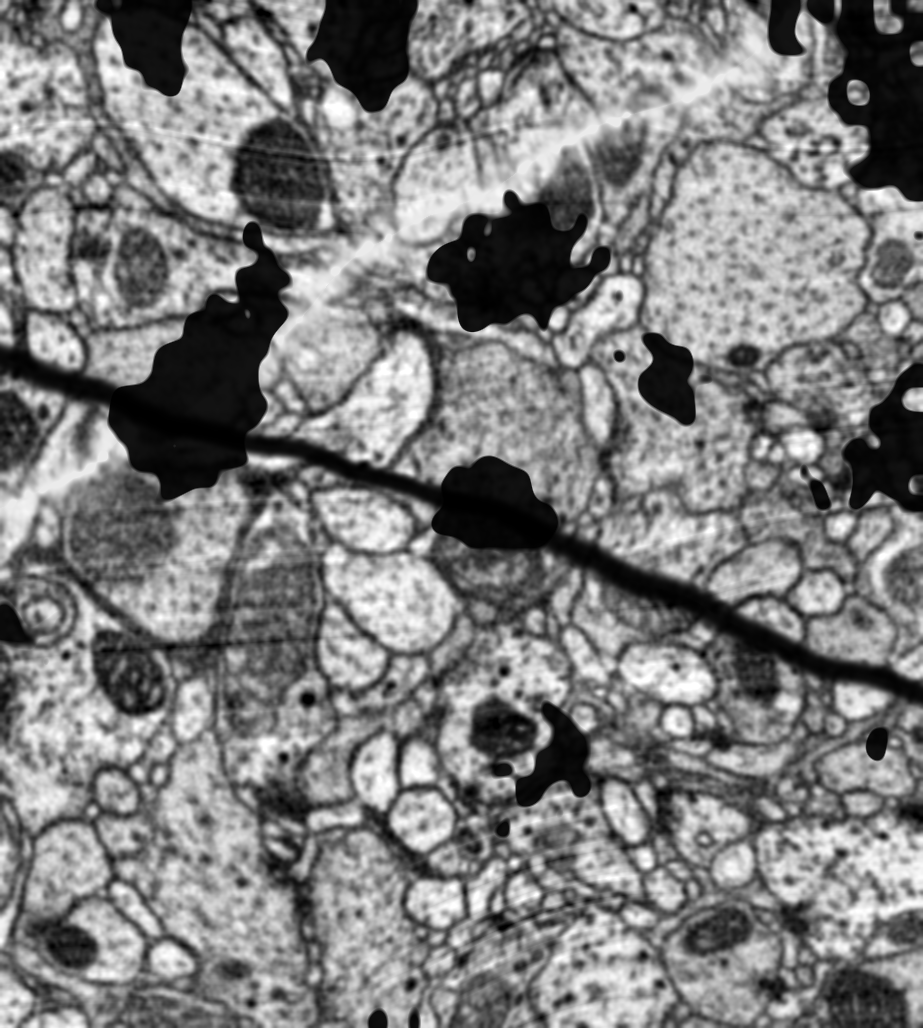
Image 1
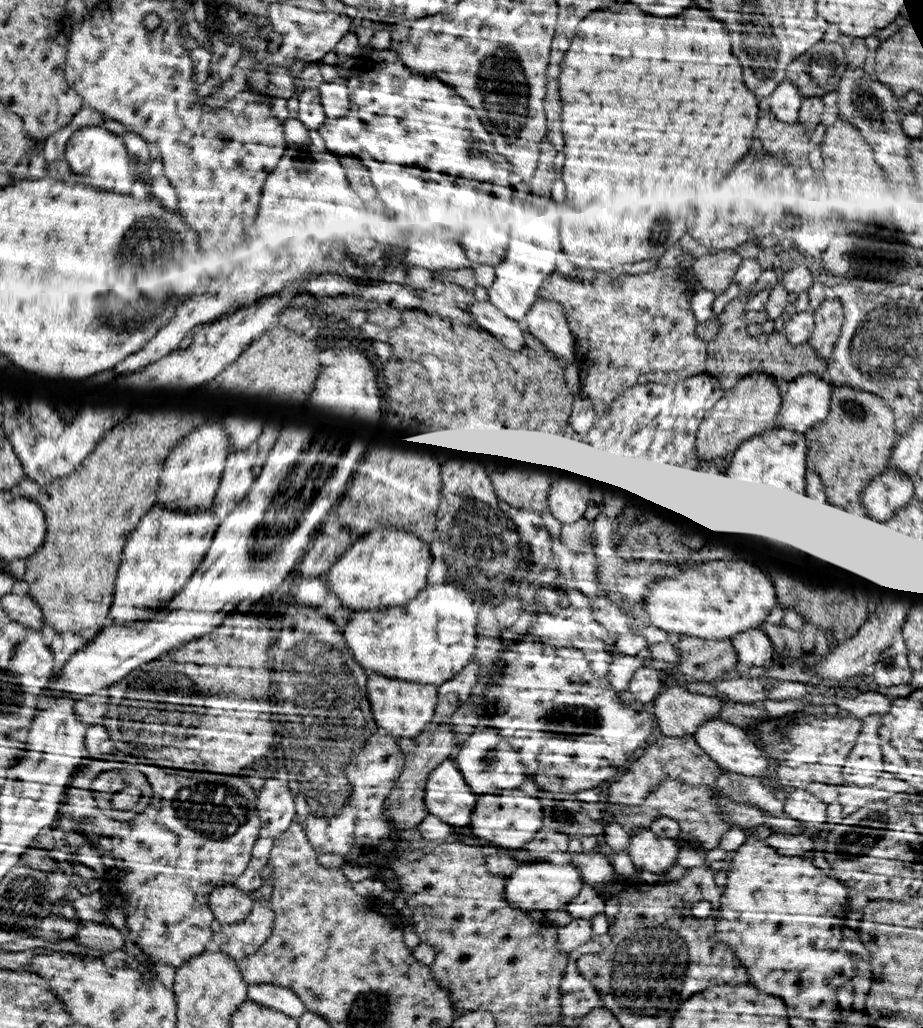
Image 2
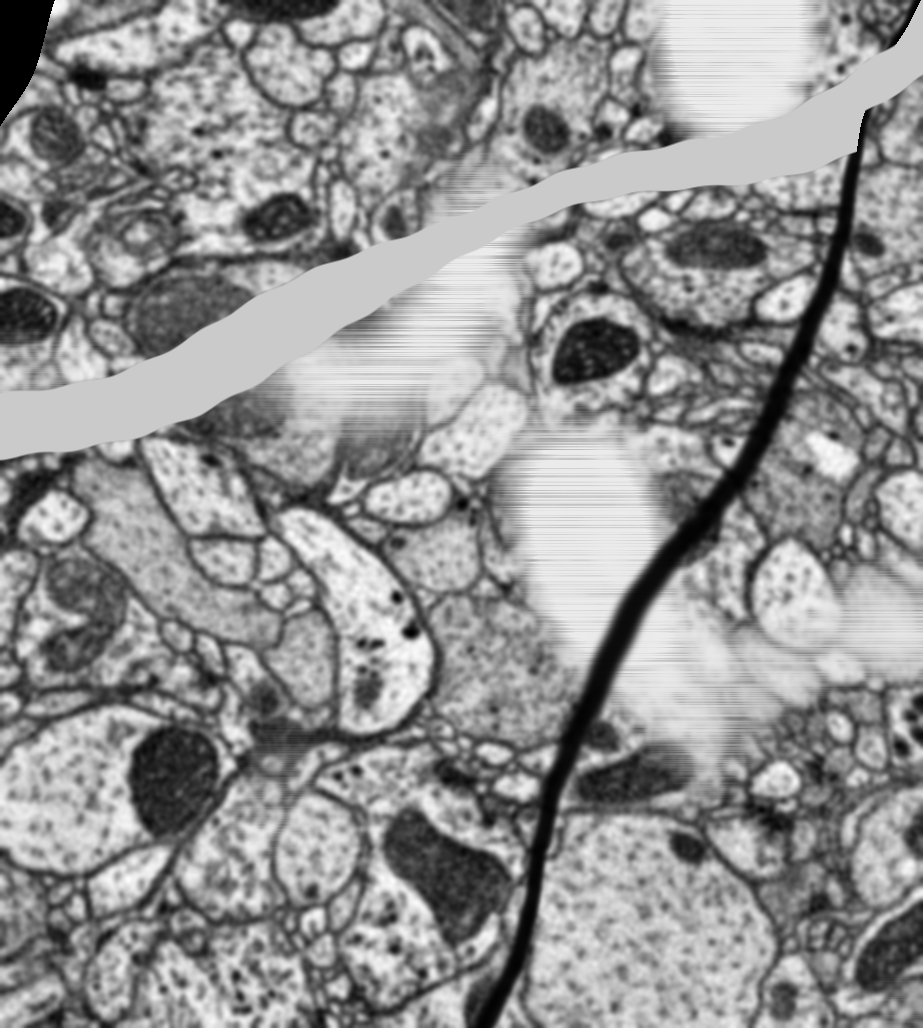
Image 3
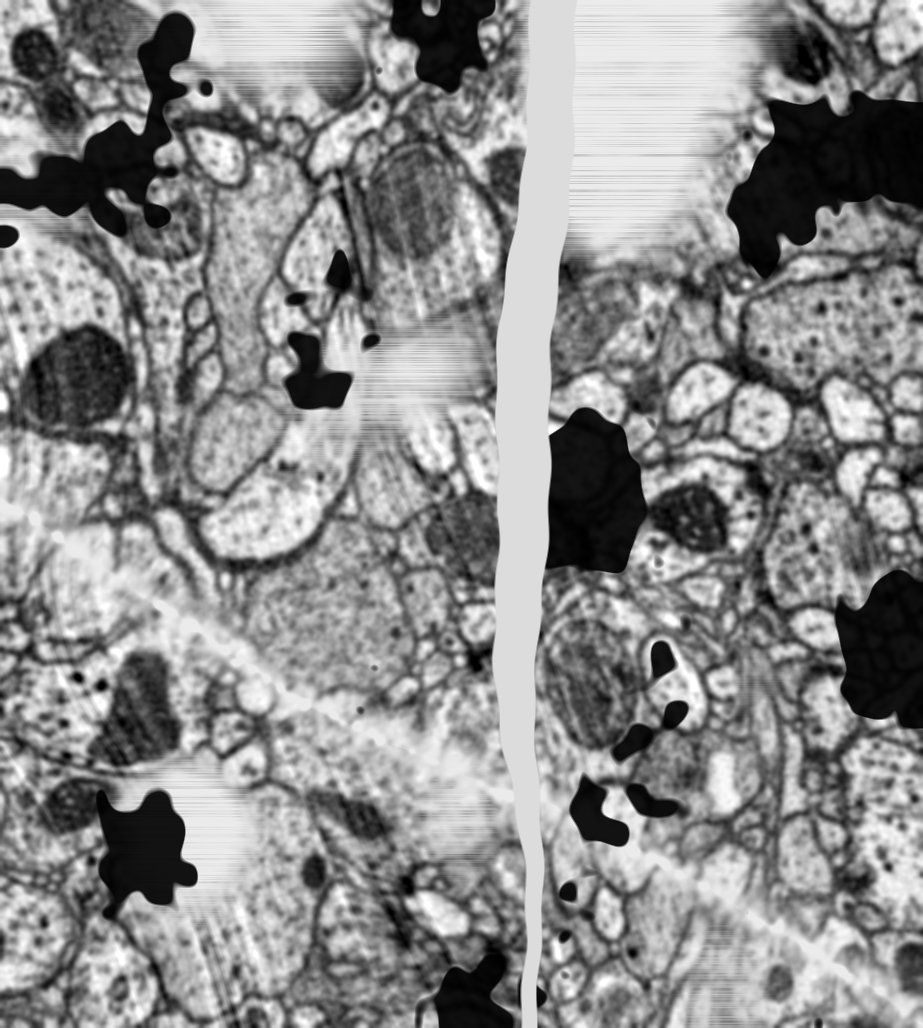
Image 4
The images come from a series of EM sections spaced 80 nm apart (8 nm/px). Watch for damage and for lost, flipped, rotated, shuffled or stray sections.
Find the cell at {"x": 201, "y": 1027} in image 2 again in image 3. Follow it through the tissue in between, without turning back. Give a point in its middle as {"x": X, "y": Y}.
{"x": 290, "y": 70}

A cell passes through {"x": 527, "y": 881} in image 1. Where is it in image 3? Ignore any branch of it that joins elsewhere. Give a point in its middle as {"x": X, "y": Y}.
{"x": 713, "y": 204}

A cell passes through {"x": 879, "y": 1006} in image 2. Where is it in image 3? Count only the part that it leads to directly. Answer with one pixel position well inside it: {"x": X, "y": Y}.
{"x": 922, "y": 89}

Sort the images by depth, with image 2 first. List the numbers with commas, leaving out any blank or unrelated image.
2, 1, 4, 3

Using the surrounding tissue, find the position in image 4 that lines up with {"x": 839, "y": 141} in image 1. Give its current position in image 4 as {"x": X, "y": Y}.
{"x": 116, "y": 999}

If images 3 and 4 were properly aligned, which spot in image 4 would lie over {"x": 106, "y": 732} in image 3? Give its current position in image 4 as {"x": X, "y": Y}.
{"x": 87, "y": 290}

